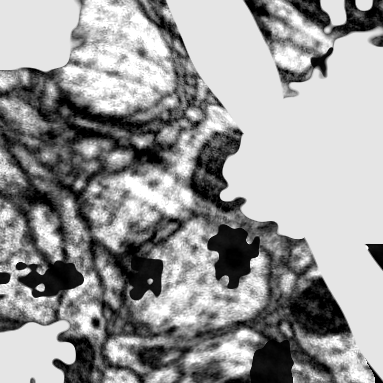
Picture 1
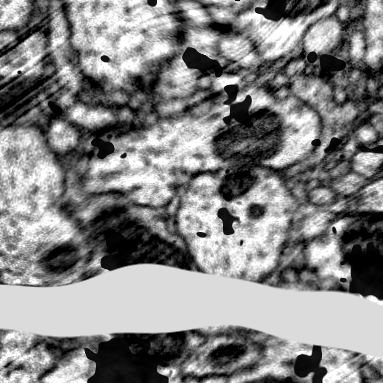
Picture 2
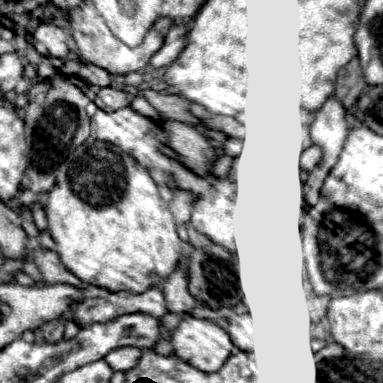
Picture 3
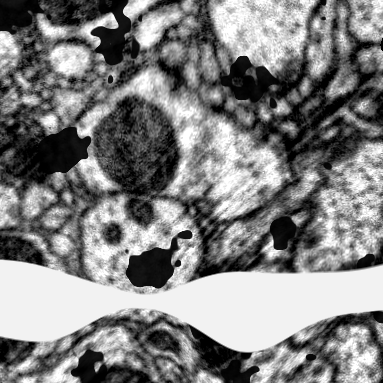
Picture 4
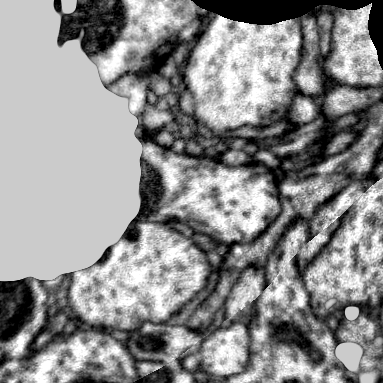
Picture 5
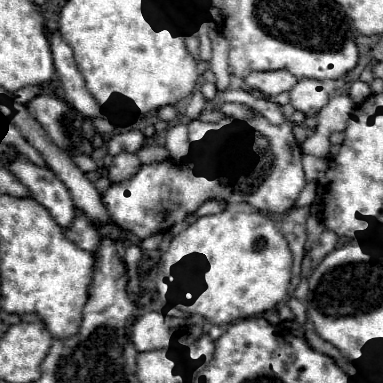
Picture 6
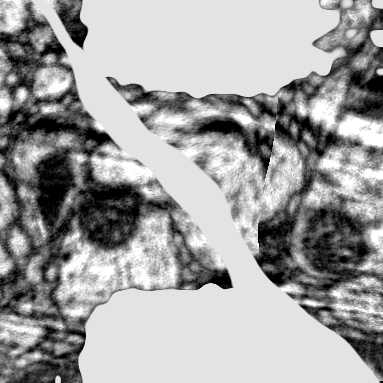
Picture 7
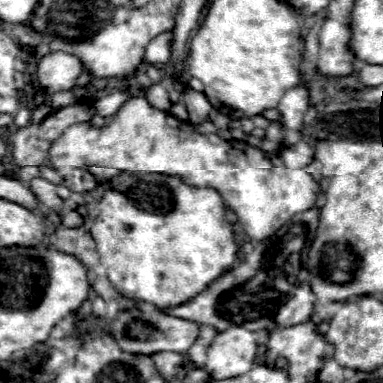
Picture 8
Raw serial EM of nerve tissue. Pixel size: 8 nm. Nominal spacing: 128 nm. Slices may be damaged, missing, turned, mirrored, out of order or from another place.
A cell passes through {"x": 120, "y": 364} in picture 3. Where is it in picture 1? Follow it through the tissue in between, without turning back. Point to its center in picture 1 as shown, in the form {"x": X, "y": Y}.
{"x": 162, "y": 378}

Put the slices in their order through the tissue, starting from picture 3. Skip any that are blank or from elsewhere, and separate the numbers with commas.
3, 7, 8, 2, 4, 5, 1, 6

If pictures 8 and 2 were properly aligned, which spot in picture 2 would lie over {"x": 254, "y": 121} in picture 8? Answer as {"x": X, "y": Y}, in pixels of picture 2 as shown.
{"x": 109, "y": 101}

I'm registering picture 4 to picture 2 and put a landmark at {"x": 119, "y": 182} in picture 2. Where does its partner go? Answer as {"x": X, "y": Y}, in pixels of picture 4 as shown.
{"x": 264, "y": 182}

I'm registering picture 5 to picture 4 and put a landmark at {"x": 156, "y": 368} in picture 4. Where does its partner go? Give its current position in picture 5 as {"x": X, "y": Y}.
{"x": 128, "y": 373}

